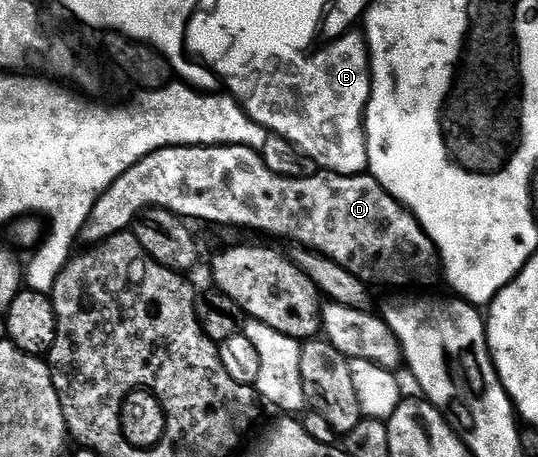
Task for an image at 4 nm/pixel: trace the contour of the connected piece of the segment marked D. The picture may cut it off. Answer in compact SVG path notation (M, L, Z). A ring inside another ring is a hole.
M163 147L122 173L122 177L102 193L90 217L79 228L80 235L85 244L102 243L111 235L129 230L140 212L154 207L173 211L188 221L205 219L208 223L229 223L232 227L249 227L252 231L293 239L293 244L325 255L369 285L424 287L442 275L440 253L423 225L371 173L338 175L321 170L305 179L291 179L270 170L263 154L251 147Z

